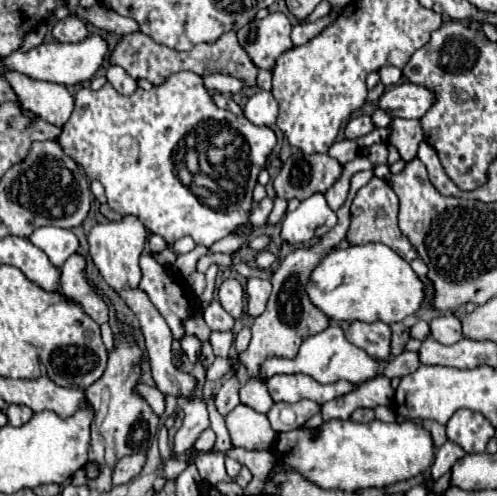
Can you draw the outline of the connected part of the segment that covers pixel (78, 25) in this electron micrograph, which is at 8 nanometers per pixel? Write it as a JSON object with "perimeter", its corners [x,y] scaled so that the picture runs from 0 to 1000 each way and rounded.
{"perimeter":[[[137,30],[133,38],[125,38],[109,50],[105,71],[121,87],[157,87],[161,79],[169,79],[177,71],[177,58],[173,58],[173,46],[161,34]]]}

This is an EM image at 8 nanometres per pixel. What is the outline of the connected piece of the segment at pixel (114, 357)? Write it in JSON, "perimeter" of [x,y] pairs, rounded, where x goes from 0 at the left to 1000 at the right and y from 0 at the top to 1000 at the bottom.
{"perimeter":[[[245,679],[217,716],[217,740],[209,756],[173,784],[177,813],[189,821],[189,845],[181,857],[181,909],[177,933],[197,933],[201,950],[213,946],[213,909],[225,905],[233,929],[249,917],[294,913],[318,873],[318,837],[274,792],[274,776],[286,756],[286,704],[266,679]]]}

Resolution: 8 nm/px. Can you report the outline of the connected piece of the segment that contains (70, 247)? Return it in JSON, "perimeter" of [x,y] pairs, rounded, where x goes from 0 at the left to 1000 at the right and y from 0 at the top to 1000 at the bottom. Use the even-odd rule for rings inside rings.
{"perimeter":[[[76,458],[56,482],[97,514],[109,538],[125,538],[125,530],[157,502],[153,474],[125,458]]]}

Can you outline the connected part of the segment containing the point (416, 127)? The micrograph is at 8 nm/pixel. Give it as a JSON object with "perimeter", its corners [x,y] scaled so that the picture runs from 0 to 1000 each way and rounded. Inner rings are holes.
{"perimeter":[[[797,236],[797,240],[789,240],[781,260],[785,260],[781,284],[785,284],[785,292],[793,292],[801,300],[805,321],[817,329],[829,325],[837,317],[845,284],[853,280],[853,272],[845,264],[845,248],[837,240]]]}

